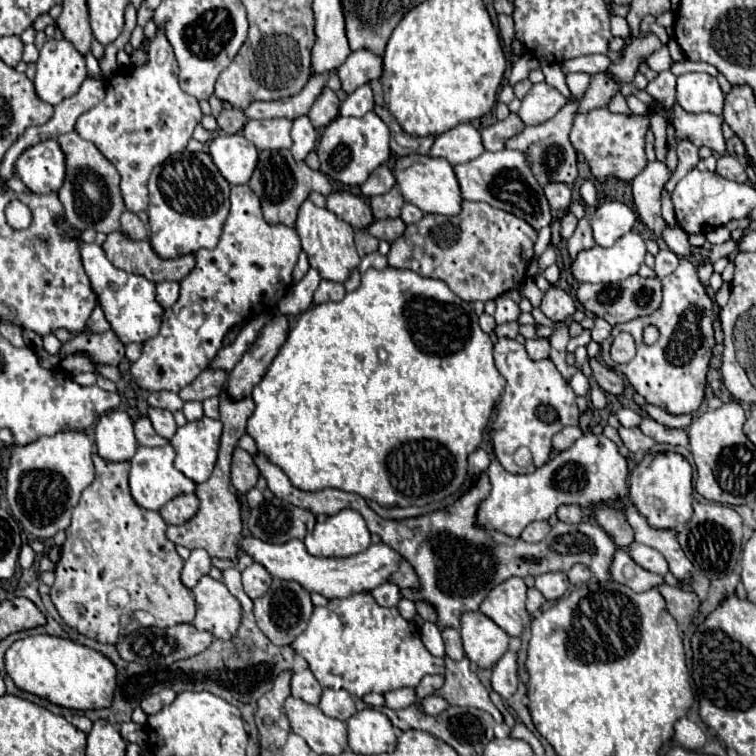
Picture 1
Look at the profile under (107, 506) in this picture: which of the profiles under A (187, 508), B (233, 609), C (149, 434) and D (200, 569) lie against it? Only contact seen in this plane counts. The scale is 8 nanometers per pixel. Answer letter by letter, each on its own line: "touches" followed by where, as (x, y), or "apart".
A: touches (162, 519)
B: touches (195, 605)
C: apart
D: touches (181, 580)

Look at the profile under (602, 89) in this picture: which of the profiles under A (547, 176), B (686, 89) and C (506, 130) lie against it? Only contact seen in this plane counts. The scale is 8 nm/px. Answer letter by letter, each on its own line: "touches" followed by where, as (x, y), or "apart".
A: touches (579, 105)
B: apart
C: apart

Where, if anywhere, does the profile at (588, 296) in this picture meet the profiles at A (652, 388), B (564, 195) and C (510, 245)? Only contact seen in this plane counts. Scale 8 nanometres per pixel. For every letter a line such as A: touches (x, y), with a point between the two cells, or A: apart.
A: touches (648, 315)
B: apart
C: apart

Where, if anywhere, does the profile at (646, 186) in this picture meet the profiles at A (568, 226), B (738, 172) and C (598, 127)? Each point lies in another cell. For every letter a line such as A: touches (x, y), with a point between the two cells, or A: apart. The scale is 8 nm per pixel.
A: apart
B: apart
C: touches (639, 172)

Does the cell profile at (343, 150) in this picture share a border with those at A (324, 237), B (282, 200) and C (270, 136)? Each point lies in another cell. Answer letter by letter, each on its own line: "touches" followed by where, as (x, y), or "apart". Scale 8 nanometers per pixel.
A: apart
B: touches (326, 176)
C: apart

